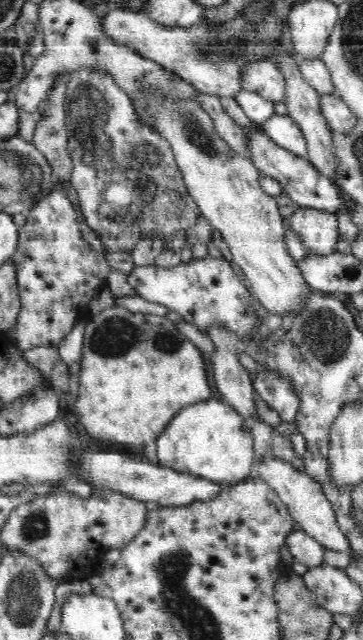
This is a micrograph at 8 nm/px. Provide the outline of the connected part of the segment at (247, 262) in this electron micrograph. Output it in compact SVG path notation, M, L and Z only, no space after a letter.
M153 97L149 105L152 113L152 129L170 145L178 168L183 175L188 193L194 198L206 221L217 229L226 241L233 255L235 264L241 267L245 279L255 299L264 305L272 314L287 316L296 313L304 305L309 293L313 290L305 283L298 260L294 259L284 243L284 219L278 210L274 197L265 195L259 184L261 174L258 167L249 158L233 151L226 141L216 133L212 119L205 113L197 101L165 101L163 97Z

